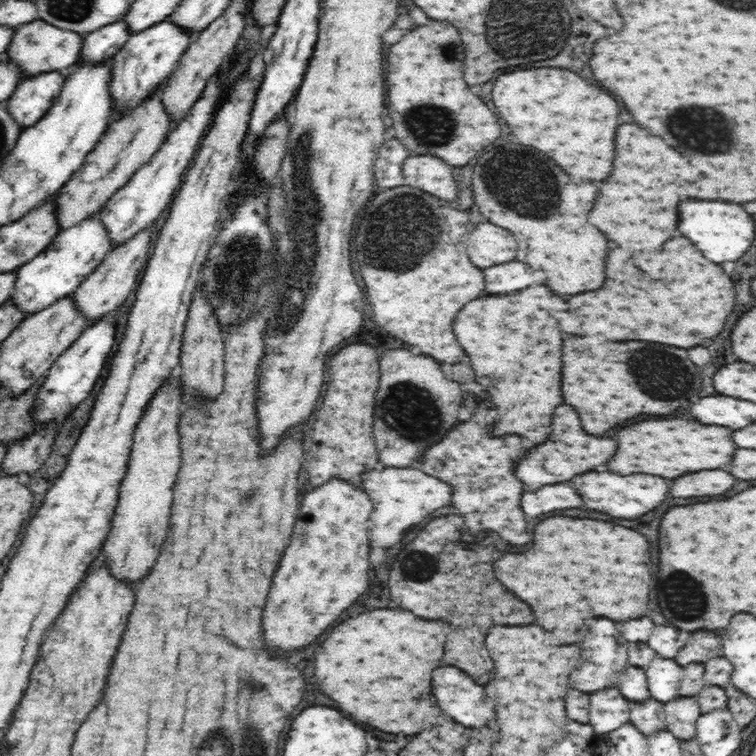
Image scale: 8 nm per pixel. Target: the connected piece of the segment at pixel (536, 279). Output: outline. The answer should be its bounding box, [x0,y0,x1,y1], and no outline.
[482,262,546,294]

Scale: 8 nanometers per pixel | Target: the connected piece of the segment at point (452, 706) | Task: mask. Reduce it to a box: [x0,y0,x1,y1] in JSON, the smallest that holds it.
[432,666,494,728]

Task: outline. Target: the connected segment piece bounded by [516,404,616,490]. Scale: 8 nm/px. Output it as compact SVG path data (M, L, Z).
M562 404L554 412L550 438L542 446L536 446L536 448L526 452L526 456L516 466L516 478L520 482L524 482L524 486L528 490L538 490L544 484L566 482L566 480L572 480L576 474L582 474L586 470L594 470L596 466L608 462L614 456L614 452L616 452L616 440L592 438L592 442L590 442L590 436L580 426L578 412L572 406Z

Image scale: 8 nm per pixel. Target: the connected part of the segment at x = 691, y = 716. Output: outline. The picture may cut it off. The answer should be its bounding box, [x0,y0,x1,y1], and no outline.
[666,698,700,740]

